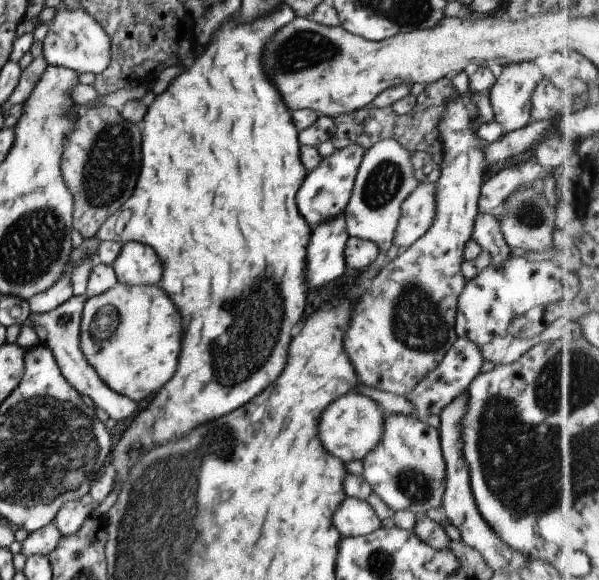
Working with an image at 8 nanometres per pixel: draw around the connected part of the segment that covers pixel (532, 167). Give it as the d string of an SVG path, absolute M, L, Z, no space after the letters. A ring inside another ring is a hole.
M534 160L500 170L496 176L486 180L481 187L478 212L480 214L496 212L519 187L538 180L543 172L544 169Z

